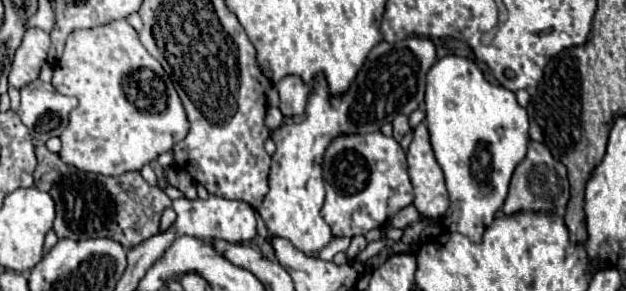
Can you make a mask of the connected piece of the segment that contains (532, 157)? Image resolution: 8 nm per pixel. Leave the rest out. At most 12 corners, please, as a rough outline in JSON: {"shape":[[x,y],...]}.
{"shape":[[530,142],[502,212],[564,208],[564,164]]}

